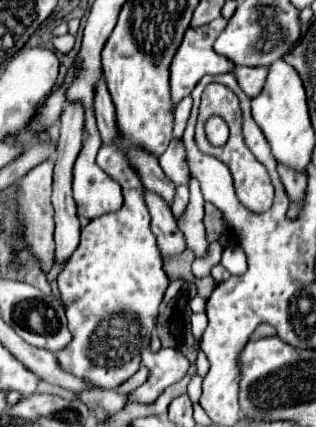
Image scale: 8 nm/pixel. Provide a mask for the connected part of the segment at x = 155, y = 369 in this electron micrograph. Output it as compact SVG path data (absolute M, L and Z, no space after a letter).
M161 348L159 352L145 350L141 362L149 370L149 378L143 386L127 394L127 404L153 404L167 386L179 382L189 370L189 360L175 348Z

